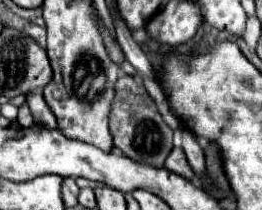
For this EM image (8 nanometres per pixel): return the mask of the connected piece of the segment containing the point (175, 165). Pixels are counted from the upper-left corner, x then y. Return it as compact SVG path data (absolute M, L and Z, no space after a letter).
M173 148L173 152L169 154L169 158L165 162L165 168L175 172L175 174L179 174L179 176L183 176L183 178L189 178L189 180L195 178L195 172L189 166L189 162L185 158L185 152L181 148Z

